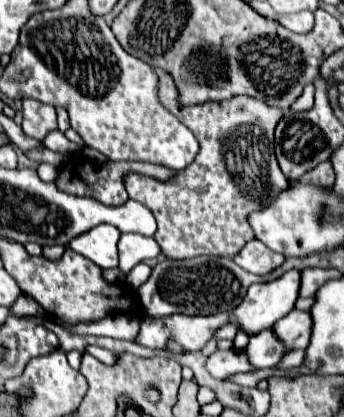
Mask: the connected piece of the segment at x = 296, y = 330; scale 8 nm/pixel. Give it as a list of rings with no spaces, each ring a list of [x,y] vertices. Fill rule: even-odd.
[[[293,309],[289,315],[273,325],[273,331],[289,349],[307,349],[311,339],[311,313]]]

